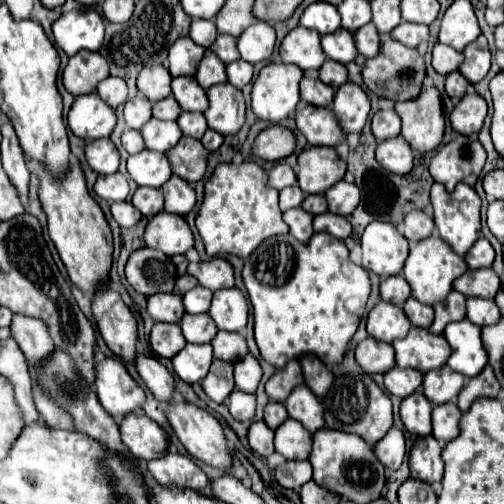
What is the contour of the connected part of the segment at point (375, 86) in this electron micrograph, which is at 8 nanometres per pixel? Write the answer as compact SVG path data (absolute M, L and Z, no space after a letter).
M386 38L380 46L380 52L374 58L366 60L366 64L362 68L362 80L364 80L366 88L370 92L390 98L394 102L404 102L404 100L416 98L420 94L424 76L426 76L424 56L416 48L408 48L400 42L396 42L394 38Z

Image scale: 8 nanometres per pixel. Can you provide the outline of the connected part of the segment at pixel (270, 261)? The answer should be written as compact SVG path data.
M328 232L314 234L306 244L298 242L290 234L272 236L244 260L242 278L254 310L256 344L268 364L284 368L288 360L300 358L302 354L320 356L326 366L342 362L346 346L360 324L370 296L368 272L350 260L350 252L342 240L328 236Z

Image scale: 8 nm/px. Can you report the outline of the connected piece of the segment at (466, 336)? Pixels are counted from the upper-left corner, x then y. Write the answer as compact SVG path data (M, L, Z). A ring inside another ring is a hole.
M470 320L450 322L444 330L444 336L452 346L452 356L446 364L468 378L480 374L488 362L488 354L482 346L480 326L472 324Z

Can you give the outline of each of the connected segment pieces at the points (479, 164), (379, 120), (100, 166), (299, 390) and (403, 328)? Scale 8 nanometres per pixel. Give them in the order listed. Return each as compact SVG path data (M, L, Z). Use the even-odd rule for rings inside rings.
M458 134L454 140L436 150L430 160L430 174L436 182L444 184L448 192L458 182L474 186L486 162L486 150L476 136Z
M378 110L372 116L372 134L376 140L394 138L400 134L400 116L394 110Z
M110 138L92 140L86 146L86 160L88 160L90 168L98 174L114 174L118 170L118 162L120 162L118 150L110 142Z
M304 384L296 386L292 390L292 394L284 402L284 406L286 406L290 418L304 424L304 428L308 428L308 432L314 434L316 430L320 430L324 426L322 404L318 402L318 398Z
M380 300L370 312L368 312L368 334L374 336L376 340L382 342L392 342L400 336L406 336L410 330L410 320L404 314L402 308L398 308L396 304L384 302Z

